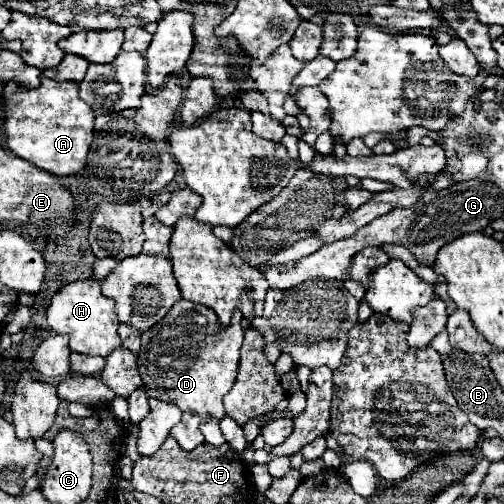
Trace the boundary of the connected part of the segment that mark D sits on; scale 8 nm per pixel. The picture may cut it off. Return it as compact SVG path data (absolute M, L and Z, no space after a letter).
M180 299L168 315L142 333L142 345L138 351L138 371L142 375L142 385L148 389L148 397L168 401L180 407L182 419L170 431L184 451L204 443L200 433L200 423L206 417L224 417L222 397L232 389L236 381L236 371L240 365L240 347L244 339L242 311L232 315L228 327L220 325L216 313L210 307Z

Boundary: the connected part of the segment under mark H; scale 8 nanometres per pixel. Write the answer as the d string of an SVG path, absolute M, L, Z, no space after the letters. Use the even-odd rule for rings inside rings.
M96 279L86 281L72 281L64 285L50 301L48 307L48 327L56 333L70 337L70 349L86 355L110 355L116 347L120 347L120 337L116 333L118 319L116 319L116 305L100 293L100 283ZM58 307L58 315L56 315Z

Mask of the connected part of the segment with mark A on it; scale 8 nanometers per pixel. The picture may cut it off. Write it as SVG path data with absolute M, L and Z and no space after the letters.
M42 75L38 89L6 83L2 97L6 115L4 135L14 155L60 177L74 175L86 167L86 155L94 139L94 111L80 99L78 83L54 81Z

